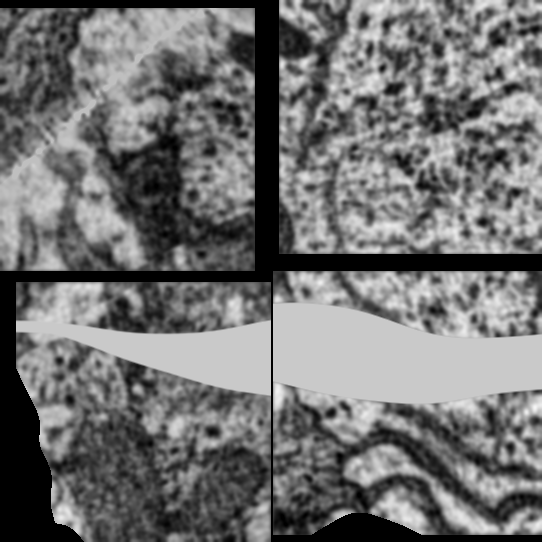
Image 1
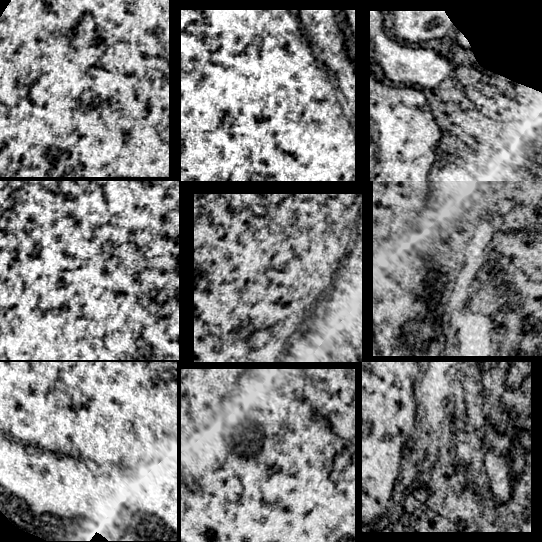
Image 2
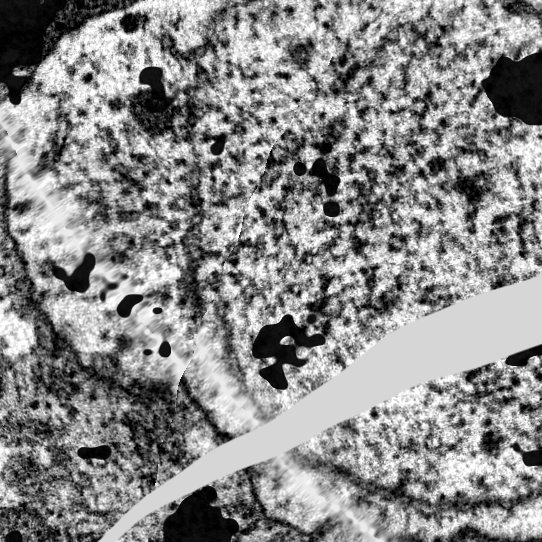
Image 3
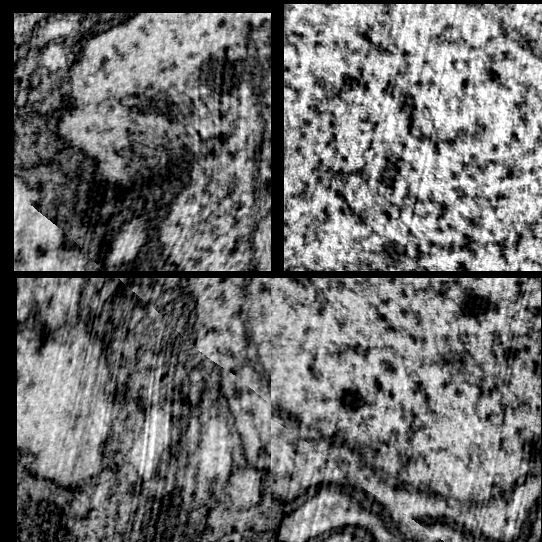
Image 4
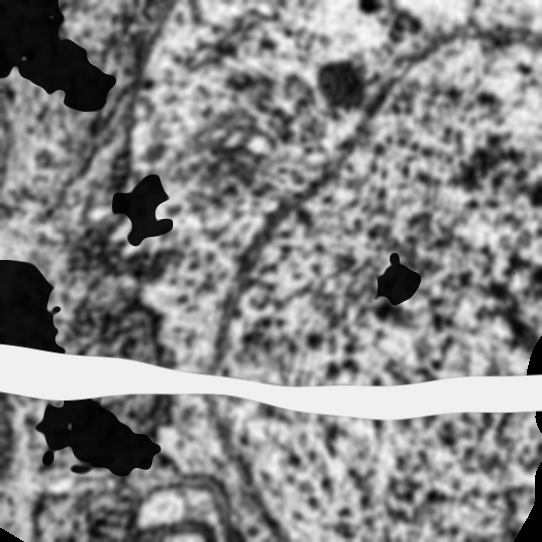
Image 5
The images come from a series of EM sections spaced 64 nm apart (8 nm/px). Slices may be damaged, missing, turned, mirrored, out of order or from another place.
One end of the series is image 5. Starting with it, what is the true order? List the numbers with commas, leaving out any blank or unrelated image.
5, 3, 2, 1, 4

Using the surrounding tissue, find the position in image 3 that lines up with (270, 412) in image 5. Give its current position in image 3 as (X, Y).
(308, 373)

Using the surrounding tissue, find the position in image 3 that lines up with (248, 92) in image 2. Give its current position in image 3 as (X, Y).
(408, 412)

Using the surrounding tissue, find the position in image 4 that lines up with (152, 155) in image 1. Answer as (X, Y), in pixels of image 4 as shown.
(132, 211)

